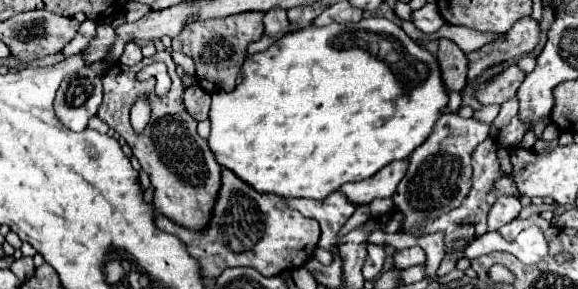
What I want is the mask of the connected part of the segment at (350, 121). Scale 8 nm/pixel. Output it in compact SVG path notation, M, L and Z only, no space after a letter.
M369 17L369 19L361 19L359 23L329 23L325 27L311 25L307 29L283 35L267 51L247 57L237 87L231 93L221 91L213 95L211 113L209 113L211 119L209 147L223 167L235 171L235 175L245 179L251 187L255 187L261 193L275 193L279 197L323 199L329 193L337 191L343 183L363 181L367 177L373 177L385 165L399 159L407 159L433 133L433 127L437 119L443 115L445 107L447 107L447 87L441 79L441 67L437 59L423 45L409 39L409 35L393 21L385 17Z

